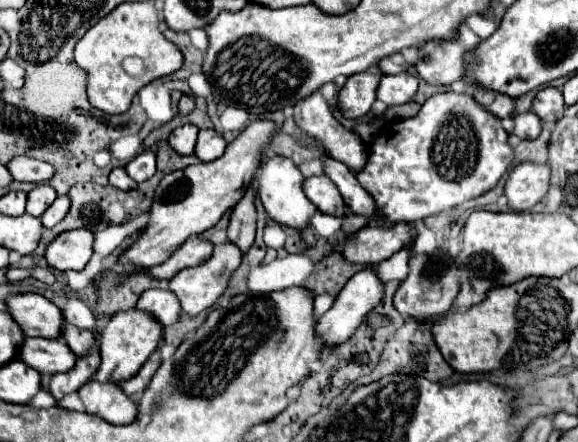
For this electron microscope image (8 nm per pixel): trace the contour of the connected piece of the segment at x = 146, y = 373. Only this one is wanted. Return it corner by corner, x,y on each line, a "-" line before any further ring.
154,352
148,360
146,360
146,364
140,368
140,372
134,376
134,378
130,378
130,380
126,380
126,382
120,382
120,388
130,396
130,398
140,398
140,394
144,392
144,388
148,386
148,382
152,380
152,374
158,370
158,366
160,366
160,354
158,352

